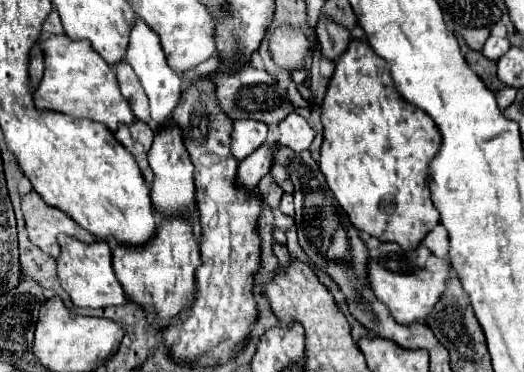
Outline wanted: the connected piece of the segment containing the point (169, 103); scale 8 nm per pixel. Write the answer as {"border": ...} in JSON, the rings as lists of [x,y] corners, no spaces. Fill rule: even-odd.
{"border":[[[135,16],[135,22],[133,22],[131,34],[129,34],[129,46],[127,46],[125,60],[131,64],[131,68],[139,76],[139,80],[141,80],[141,84],[143,84],[147,96],[149,96],[151,120],[157,122],[157,124],[169,122],[171,120],[171,112],[177,106],[181,90],[183,90],[183,78],[181,78],[179,72],[169,68],[169,64],[165,62],[165,54],[161,50],[159,36],[139,16]]]}

